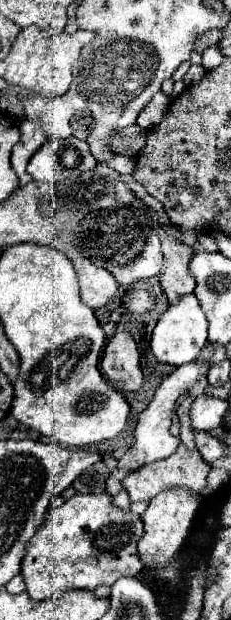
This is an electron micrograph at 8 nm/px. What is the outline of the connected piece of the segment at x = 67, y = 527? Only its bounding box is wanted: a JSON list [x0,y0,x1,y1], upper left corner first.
[21,494,143,600]

